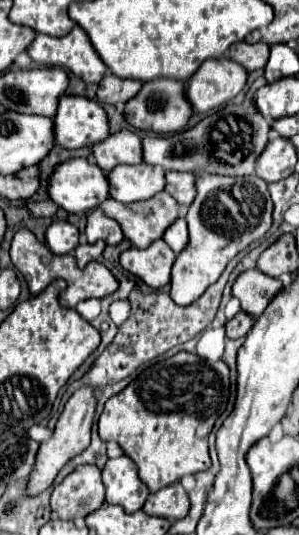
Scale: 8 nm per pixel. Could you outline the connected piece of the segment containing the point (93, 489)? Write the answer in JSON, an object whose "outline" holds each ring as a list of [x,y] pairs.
{"outline":[[[79,465],[73,473],[69,473],[59,485],[55,485],[51,493],[51,511],[59,515],[59,519],[79,519],[87,517],[95,509],[105,503],[105,487],[101,481],[101,469],[95,465]]]}

